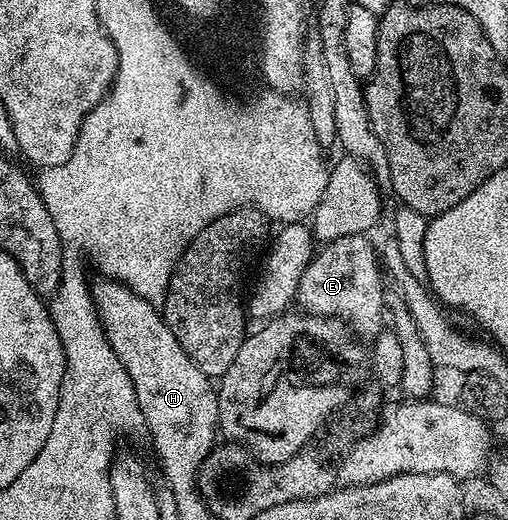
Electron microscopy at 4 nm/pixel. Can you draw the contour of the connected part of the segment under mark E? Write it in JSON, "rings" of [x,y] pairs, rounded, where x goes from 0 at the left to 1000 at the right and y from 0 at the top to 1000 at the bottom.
{"rings":[[[720,452],[679,454],[636,467],[620,483],[591,535],[583,585],[614,608],[663,608],[681,617],[699,640],[736,642],[754,629],[762,556],[752,556],[756,517],[732,465]]]}

